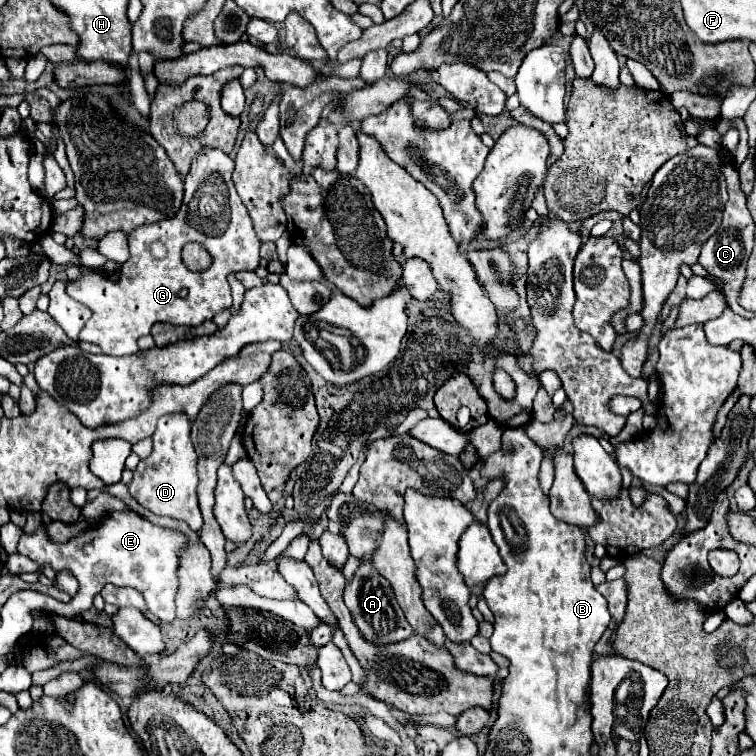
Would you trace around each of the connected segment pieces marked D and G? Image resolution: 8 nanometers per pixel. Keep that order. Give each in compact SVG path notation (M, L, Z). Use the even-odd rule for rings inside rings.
M178 412L162 416L152 440L154 440L154 450L148 458L140 460L140 464L136 466L128 490L132 498L144 508L152 510L154 514L164 514L170 518L184 520L194 532L198 532L202 528L202 514L196 498L198 456L190 440L190 418Z
M204 148L196 154L188 178L184 178L186 194L180 212L174 218L132 230L128 236L130 258L120 266L118 280L102 278L98 270L82 266L80 256L72 254L70 262L74 262L82 274L78 280L66 284L66 292L92 310L92 318L82 328L80 340L98 344L104 354L128 356L136 354L138 338L150 334L156 322L200 326L204 320L212 320L216 312L232 306L228 274L256 270L260 264L260 242L234 188L232 170L234 160L222 150ZM186 242L200 242L206 246L214 260L208 270L190 272L182 264L180 250Z

